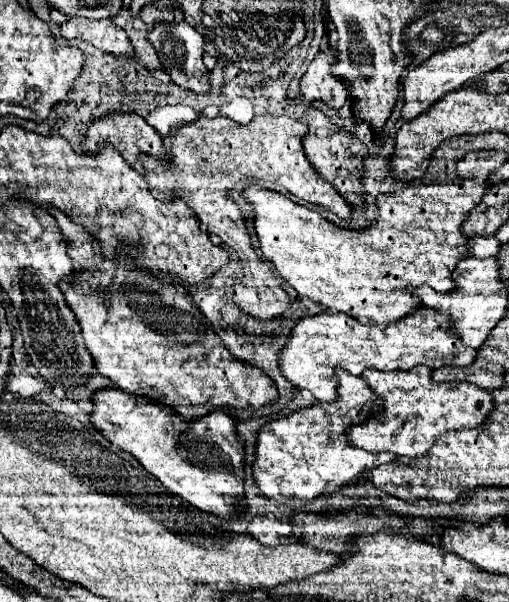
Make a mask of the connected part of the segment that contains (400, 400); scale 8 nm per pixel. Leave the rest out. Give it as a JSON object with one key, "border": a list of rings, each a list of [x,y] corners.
{"border":[[[428,366],[394,372],[376,368],[364,370],[360,378],[364,378],[370,390],[380,396],[384,406],[368,420],[350,424],[346,430],[346,440],[352,446],[368,452],[392,452],[400,458],[414,458],[426,454],[432,448],[436,436],[442,436],[448,430],[474,428],[492,412],[492,400],[486,390],[458,380],[438,384],[430,378],[430,372],[432,370]]]}

